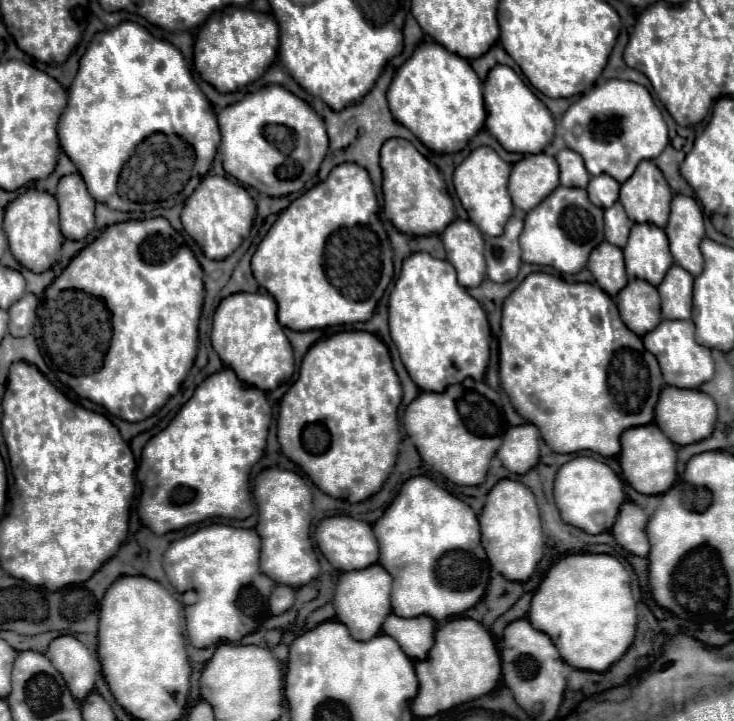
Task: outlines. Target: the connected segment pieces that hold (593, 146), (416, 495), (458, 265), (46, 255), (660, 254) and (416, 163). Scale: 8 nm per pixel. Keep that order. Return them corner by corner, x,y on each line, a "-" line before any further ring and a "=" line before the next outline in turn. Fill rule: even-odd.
604,80
574,102
560,122
566,148
578,152
592,176
608,174
620,184
632,176
640,160
654,160
668,144
668,128
662,112
654,104
650,92
628,80
-
612,120
614,132
606,132
604,124
=
426,476
410,478
384,516
376,520
374,534
380,546
378,562
392,576
392,612
396,612
396,616
412,618
424,614
432,616
436,622
442,622
474,608
484,596
490,580
490,564
480,544
478,516
468,504
440,488
434,480
=
454,220
444,232
442,242
446,256
458,272
458,282
464,288
480,286
484,280
484,238
468,220
=
28,190
20,194
14,202
6,206
4,214
4,232
8,236
10,252
14,258
32,272
46,272
60,260
60,246
64,236
58,226
58,204
56,198
48,192
=
634,224
624,248
624,260
630,278
648,280
652,286
658,286
672,266
664,230
654,224
=
392,138
382,146
380,168
384,174
384,214
404,234
440,234
454,220
454,204
446,192
442,174
408,140

